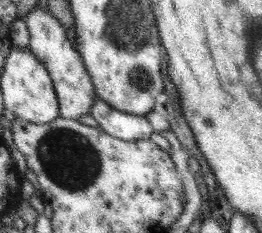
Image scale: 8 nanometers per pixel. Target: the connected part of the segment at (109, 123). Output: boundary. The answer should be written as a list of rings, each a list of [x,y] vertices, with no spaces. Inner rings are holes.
[[[99,98],[90,107],[88,115],[98,122],[98,129],[104,131],[104,134],[110,134],[119,140],[131,142],[150,139],[153,133],[152,125],[145,116],[114,110]]]

